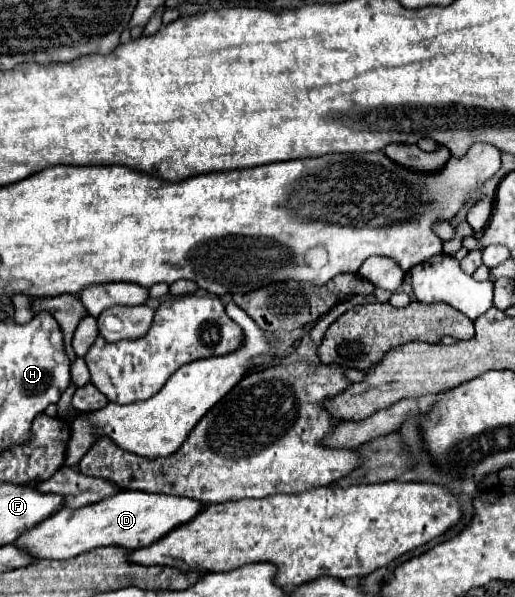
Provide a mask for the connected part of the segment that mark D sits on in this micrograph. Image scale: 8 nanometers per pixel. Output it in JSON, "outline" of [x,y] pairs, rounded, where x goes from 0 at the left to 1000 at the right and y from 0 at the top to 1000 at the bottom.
{"outline":[[[229,822],[225,829],[183,846],[167,846],[155,853],[113,853],[82,876],[47,889],[31,910],[47,926],[62,930],[66,936],[136,936],[144,930],[159,930],[202,913],[225,913],[260,923],[295,913],[338,883],[365,876],[392,849],[392,843],[361,832],[283,822]]]}

